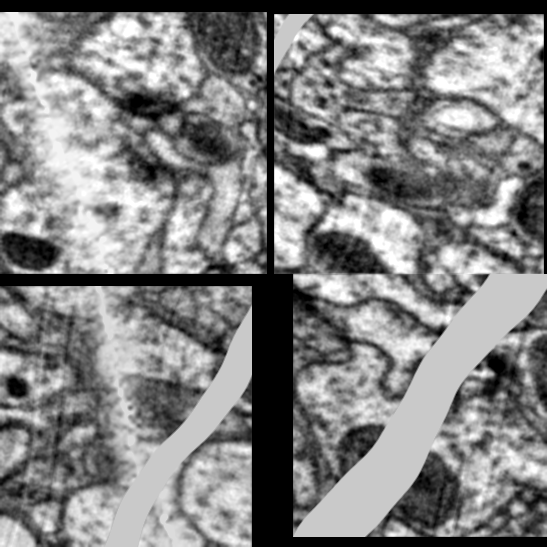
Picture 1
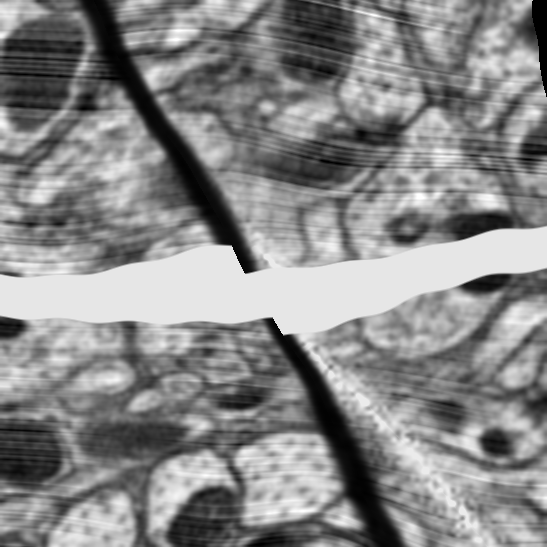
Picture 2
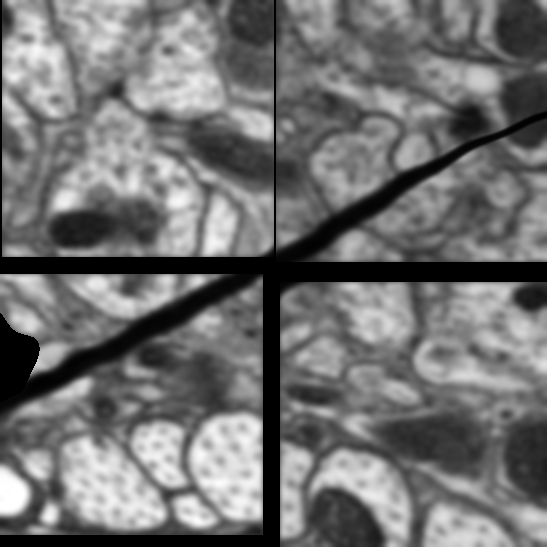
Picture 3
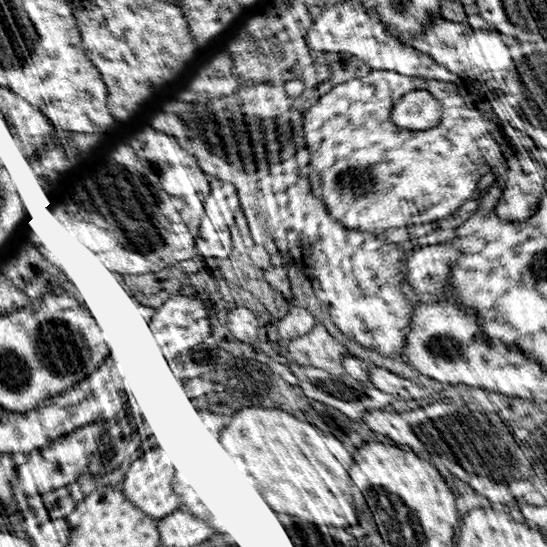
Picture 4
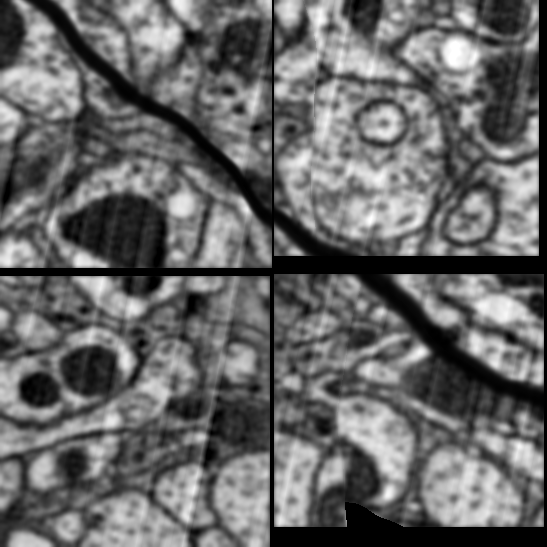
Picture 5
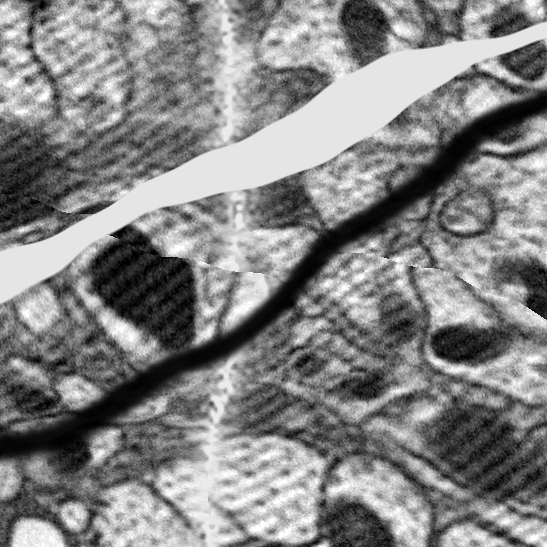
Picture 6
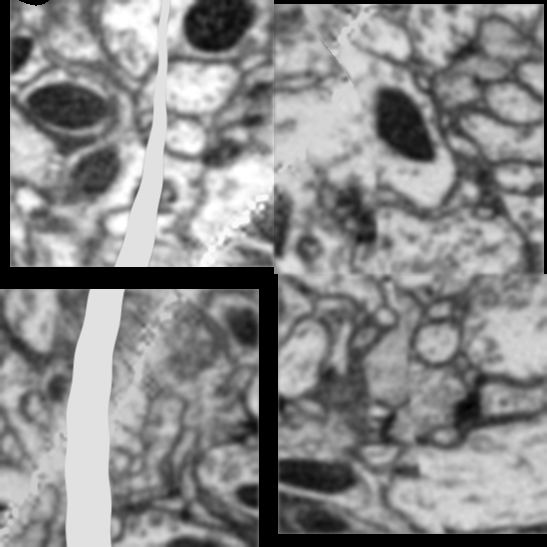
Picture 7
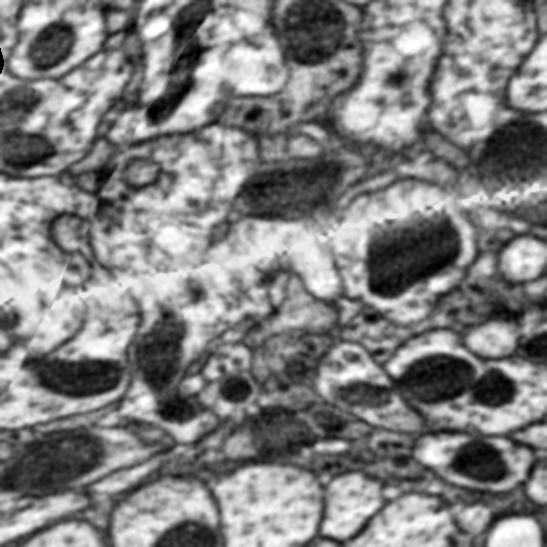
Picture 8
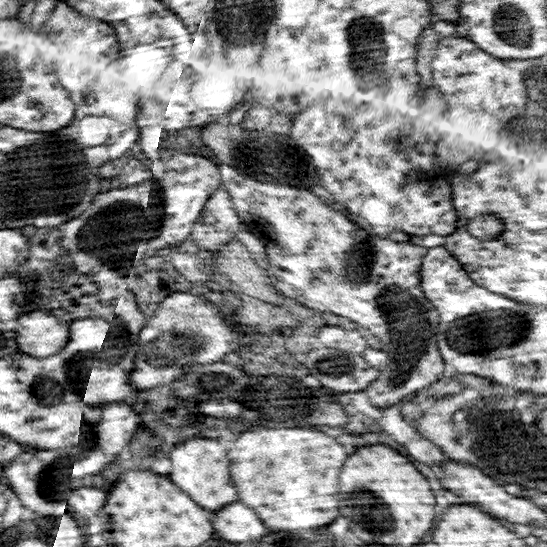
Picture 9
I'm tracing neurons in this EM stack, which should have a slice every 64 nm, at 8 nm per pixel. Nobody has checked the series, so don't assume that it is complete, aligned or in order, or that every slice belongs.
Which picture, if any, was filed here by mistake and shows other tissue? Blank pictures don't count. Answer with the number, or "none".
7

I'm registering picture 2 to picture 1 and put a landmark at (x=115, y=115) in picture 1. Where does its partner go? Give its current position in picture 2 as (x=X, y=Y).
(x=401, y=142)

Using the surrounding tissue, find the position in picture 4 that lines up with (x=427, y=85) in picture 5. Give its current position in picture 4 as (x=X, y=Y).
(x=460, y=81)

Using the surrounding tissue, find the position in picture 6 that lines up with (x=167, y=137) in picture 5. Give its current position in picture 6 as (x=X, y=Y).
(x=147, y=145)

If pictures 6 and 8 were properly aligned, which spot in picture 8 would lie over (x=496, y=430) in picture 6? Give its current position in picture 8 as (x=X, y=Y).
(x=47, y=445)

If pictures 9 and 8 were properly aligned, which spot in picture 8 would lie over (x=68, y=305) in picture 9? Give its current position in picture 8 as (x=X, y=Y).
(x=462, y=314)

